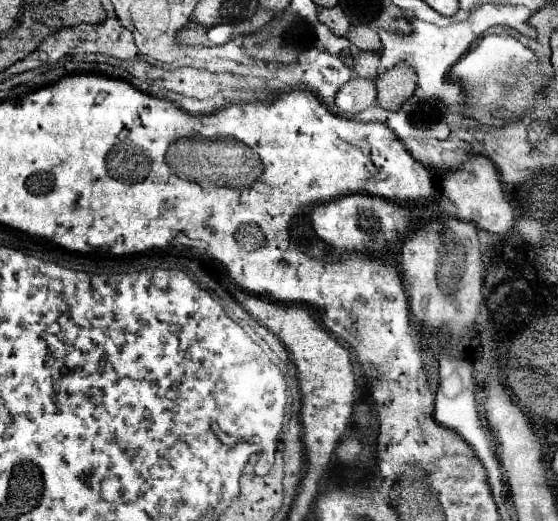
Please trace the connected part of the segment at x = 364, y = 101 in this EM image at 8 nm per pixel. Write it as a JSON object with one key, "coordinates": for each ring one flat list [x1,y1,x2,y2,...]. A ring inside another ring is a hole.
{"coordinates":[[352,77,346,85,344,91,352,93,356,99,356,113,362,109,368,109,370,105,376,103,376,85,370,79,362,79,362,77]]}

